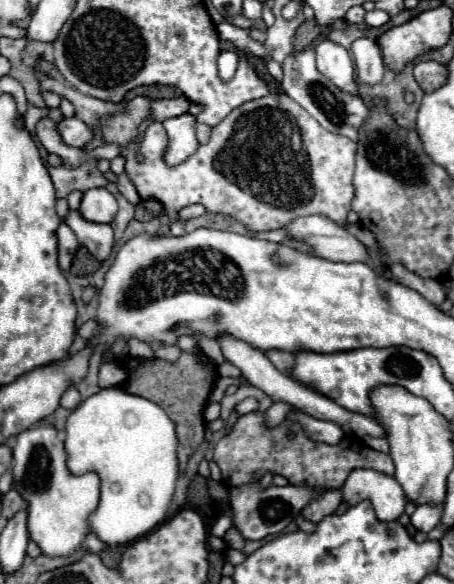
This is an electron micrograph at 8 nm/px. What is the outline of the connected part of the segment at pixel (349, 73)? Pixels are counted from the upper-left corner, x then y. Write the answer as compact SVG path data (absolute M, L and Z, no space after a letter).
M319 38L315 44L315 56L317 56L317 70L325 74L333 84L337 84L345 92L357 94L359 86L353 76L353 62L349 52L329 38Z

